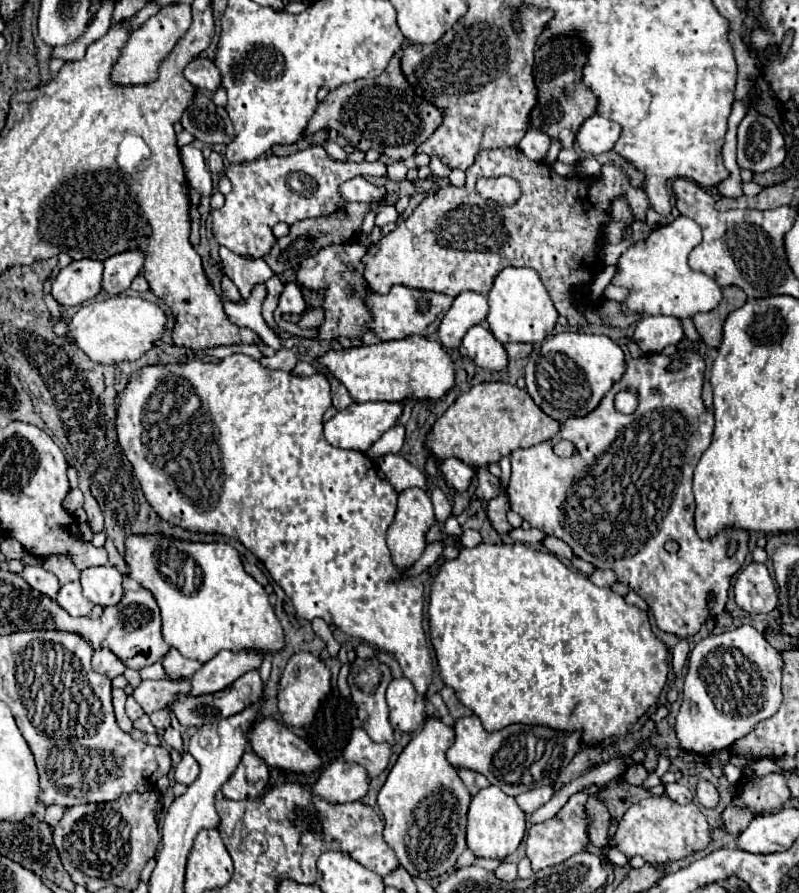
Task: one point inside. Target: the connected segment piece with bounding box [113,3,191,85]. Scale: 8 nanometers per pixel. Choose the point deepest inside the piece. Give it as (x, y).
(148, 45)

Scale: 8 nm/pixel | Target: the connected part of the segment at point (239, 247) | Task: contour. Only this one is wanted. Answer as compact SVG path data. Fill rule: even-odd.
M307 147L287 157L267 155L251 163L235 163L225 169L233 189L225 197L221 209L211 209L211 231L219 245L225 245L233 253L263 258L271 251L276 238L273 227L279 223L297 223L301 219L329 215L343 201L339 195L339 183L347 181L363 171L383 171L385 165L375 163L339 163L333 161L323 147Z

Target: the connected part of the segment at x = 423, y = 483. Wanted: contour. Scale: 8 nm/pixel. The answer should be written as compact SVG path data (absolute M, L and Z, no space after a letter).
M383 455L383 457L379 457L377 467L381 471L385 471L387 481L395 487L397 493L401 493L405 489L411 489L411 487L429 489L425 475L421 475L419 469L415 469L411 463L407 463L399 455Z

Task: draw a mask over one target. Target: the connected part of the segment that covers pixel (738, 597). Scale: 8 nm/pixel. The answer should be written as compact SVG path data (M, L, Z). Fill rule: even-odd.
M749 563L735 581L735 601L747 613L769 613L775 609L775 583L765 563Z

